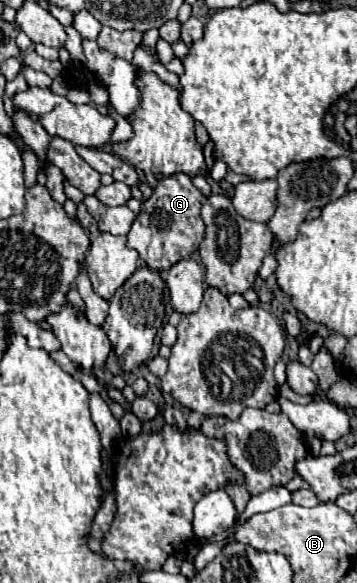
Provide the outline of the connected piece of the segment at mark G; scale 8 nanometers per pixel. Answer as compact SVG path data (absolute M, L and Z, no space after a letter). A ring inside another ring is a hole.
M177 173L161 179L151 199L141 203L141 213L127 235L129 247L139 253L147 267L157 271L167 271L177 261L187 259L199 249L199 243L205 237L205 223L201 219L201 207L205 201L207 195L193 187L189 175Z

